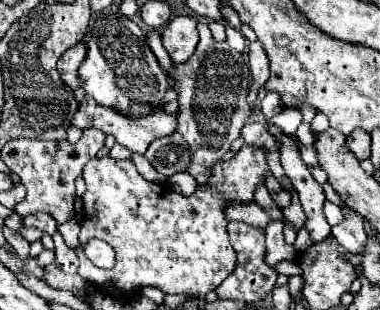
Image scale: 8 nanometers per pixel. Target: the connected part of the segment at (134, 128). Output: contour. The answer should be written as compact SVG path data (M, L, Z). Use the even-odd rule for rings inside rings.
M85 98L79 102L79 108L77 108L77 114L73 116L73 126L77 128L97 128L101 130L103 134L111 134L115 136L117 144L129 148L131 152L139 152L143 154L147 150L147 146L155 140L155 138L163 138L163 136L169 136L175 132L177 128L177 122L175 122L175 116L173 114L165 114L163 110L153 110L151 114L147 116L141 116L141 118L125 118L125 114L117 114L117 110L109 110L107 106L101 106L97 102L93 102L91 98Z

